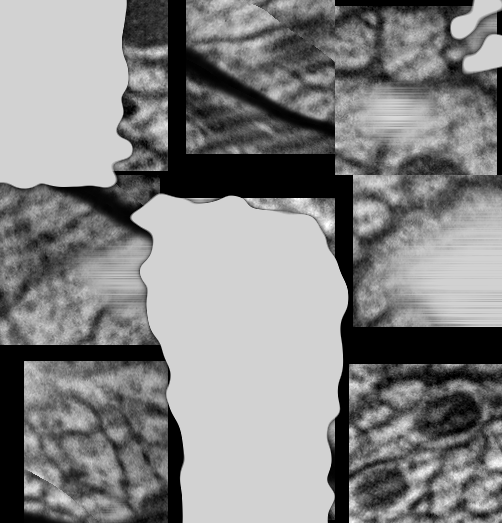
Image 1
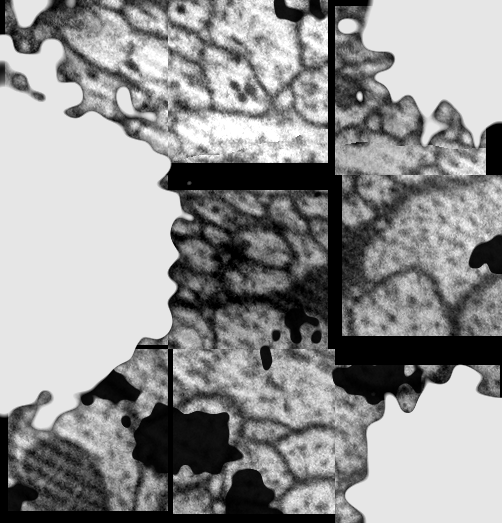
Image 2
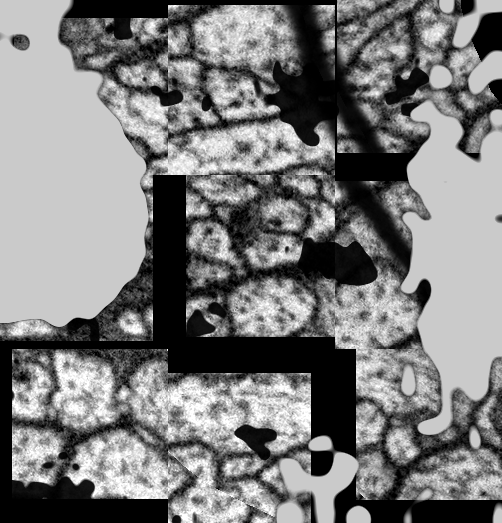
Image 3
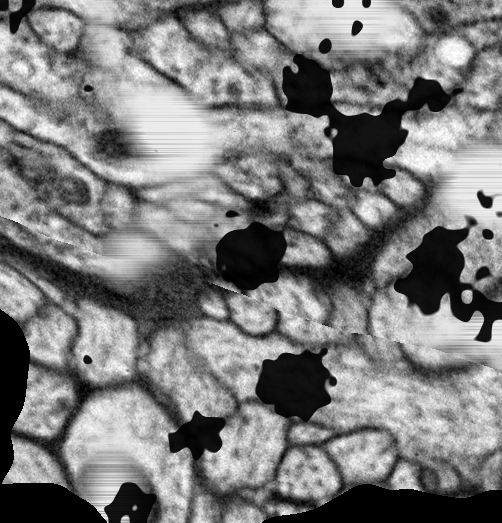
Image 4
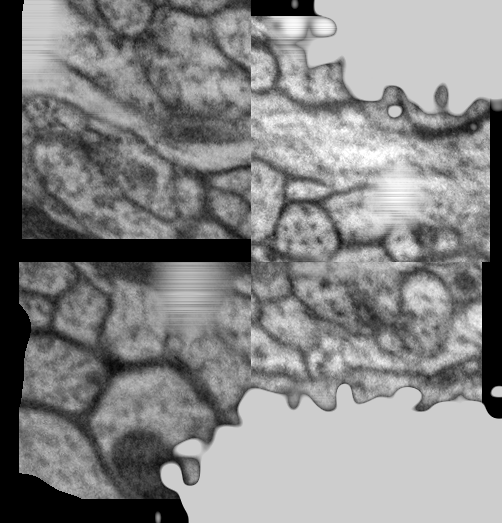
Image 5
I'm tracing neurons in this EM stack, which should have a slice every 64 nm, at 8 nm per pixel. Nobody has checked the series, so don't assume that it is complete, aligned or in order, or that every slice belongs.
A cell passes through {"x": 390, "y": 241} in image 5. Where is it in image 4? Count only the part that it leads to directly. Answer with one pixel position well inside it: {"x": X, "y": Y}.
{"x": 404, "y": 484}

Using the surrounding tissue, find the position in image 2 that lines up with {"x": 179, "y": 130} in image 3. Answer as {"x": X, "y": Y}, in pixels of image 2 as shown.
{"x": 172, "y": 110}

